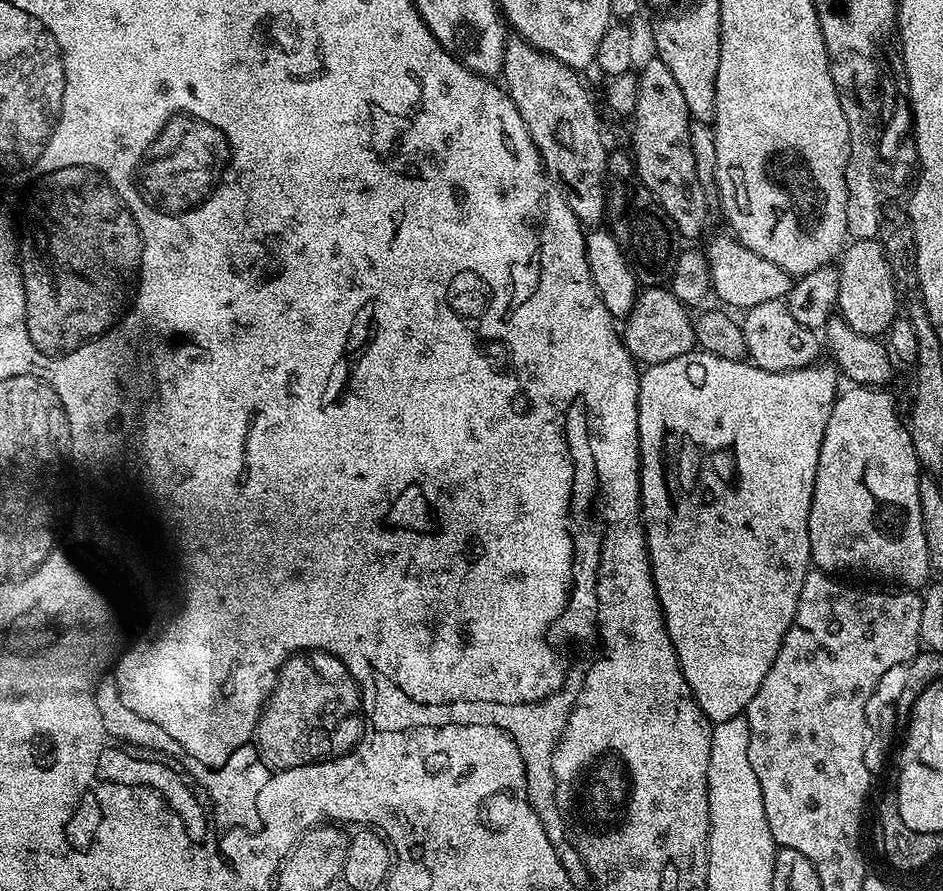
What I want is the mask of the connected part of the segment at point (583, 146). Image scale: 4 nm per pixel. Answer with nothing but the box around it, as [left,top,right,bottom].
[503,38,610,226]

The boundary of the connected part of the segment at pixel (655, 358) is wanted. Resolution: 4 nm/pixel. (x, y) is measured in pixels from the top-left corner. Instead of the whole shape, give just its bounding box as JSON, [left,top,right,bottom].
[623,287,697,366]

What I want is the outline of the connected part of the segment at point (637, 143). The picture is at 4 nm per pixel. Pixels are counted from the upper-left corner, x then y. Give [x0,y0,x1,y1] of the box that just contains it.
[630,58,710,242]

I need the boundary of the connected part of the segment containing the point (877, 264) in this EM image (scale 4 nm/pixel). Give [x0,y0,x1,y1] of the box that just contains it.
[836,239,898,337]

